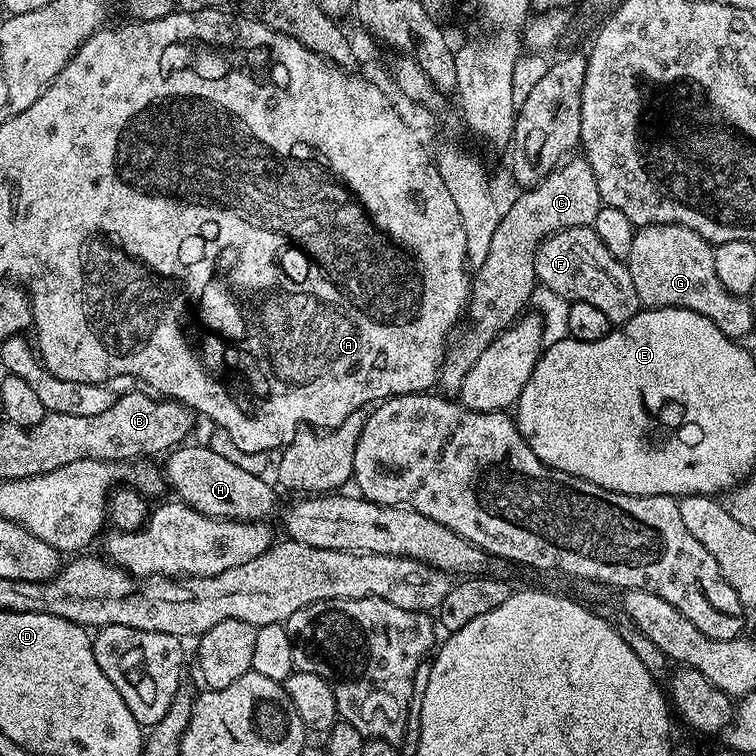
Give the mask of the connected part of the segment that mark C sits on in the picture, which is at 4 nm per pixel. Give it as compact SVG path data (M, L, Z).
M580 154L565 160L542 182L519 194L521 196L508 209L503 209L494 238L490 238L486 260L471 277L466 309L469 324L465 323L459 329L460 337L458 332L447 345L444 361L440 364L438 384L445 388L445 393L459 393L466 374L470 374L470 366L478 362L478 354L494 343L496 337L529 307L532 293L538 287L535 254L540 244L564 228L595 225L596 215L602 207L594 170L590 170L588 161Z

